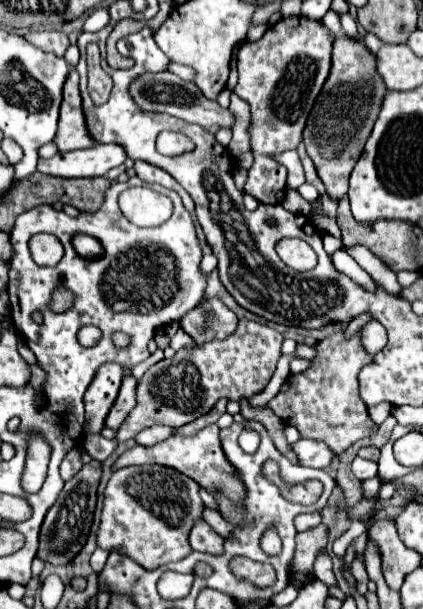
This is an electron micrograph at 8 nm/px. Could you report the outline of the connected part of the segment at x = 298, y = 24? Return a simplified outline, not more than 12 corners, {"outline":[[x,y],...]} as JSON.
{"outline":[[289,17],[237,55],[255,157],[243,191],[285,197],[331,69],[321,21]]}

